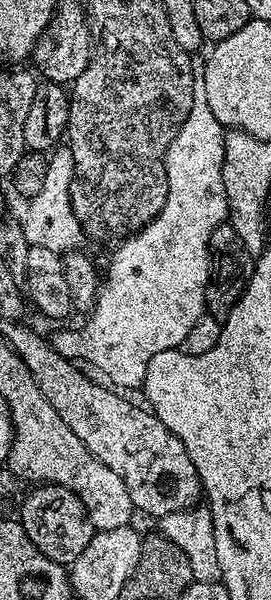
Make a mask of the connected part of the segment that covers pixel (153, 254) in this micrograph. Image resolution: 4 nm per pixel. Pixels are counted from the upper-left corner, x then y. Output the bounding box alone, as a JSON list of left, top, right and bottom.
[52,81,230,388]

